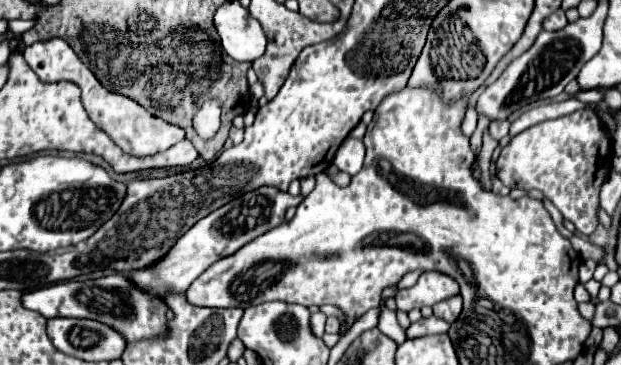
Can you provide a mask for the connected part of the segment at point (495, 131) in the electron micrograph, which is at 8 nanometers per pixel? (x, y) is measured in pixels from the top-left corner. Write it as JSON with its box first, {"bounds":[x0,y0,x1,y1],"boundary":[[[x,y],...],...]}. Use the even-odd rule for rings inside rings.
{"bounds":[489,120,509,140],"boundary":[[[507,120],[491,122],[491,124],[489,124],[489,134],[491,134],[491,138],[495,138],[495,140],[501,140],[503,136],[507,136],[507,132],[509,132],[509,122],[507,122]]]}

